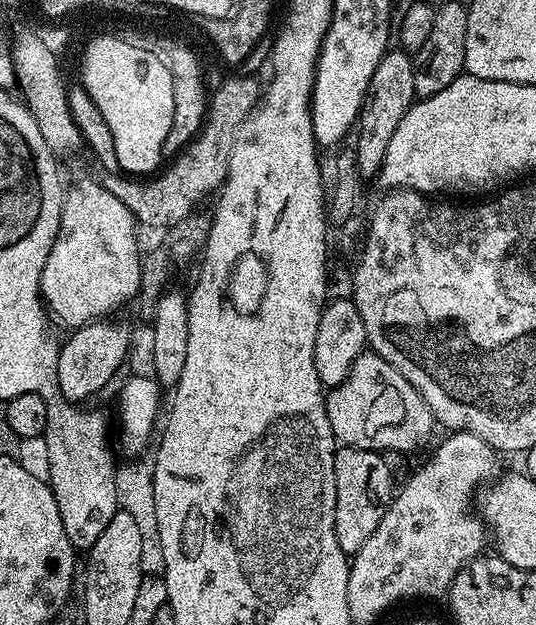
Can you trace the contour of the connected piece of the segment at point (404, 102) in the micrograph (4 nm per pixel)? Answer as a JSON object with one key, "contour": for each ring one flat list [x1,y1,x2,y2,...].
{"contour":[[401,49,387,50,380,65,376,65,376,73,372,73,372,81,366,90,366,100,362,102,362,114,358,116,356,124,358,170,363,176,377,176,382,168,384,155,388,153,388,145,392,142,392,133,396,133,396,125,404,121,404,113,408,113,408,109,416,102,414,94,416,63,410,59,413,58]]}

